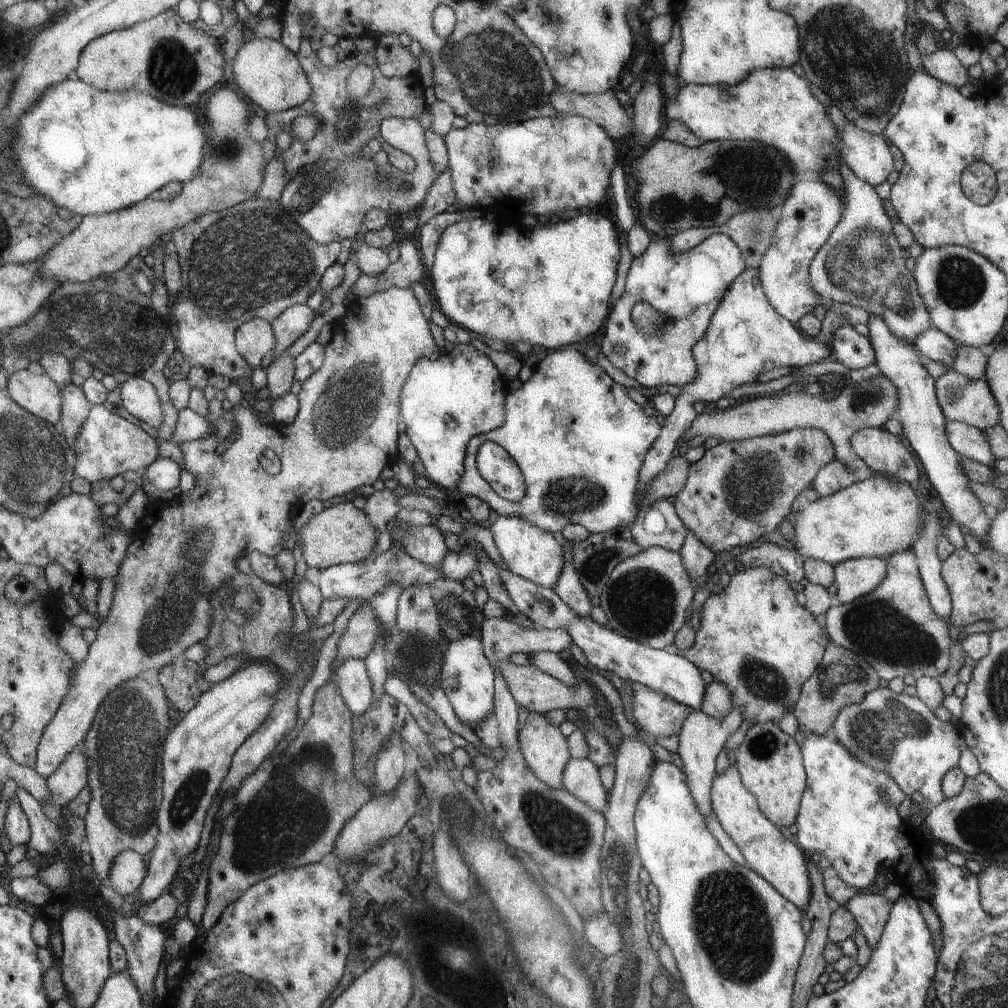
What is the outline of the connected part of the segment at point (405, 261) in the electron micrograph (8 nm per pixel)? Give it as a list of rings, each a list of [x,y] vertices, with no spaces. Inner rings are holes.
[[[413,238],[398,240],[398,247],[400,258],[394,264],[390,264],[383,274],[370,278],[362,273],[356,280],[350,290],[357,299],[371,296],[391,287],[409,288],[413,284],[422,283],[427,270],[419,247],[413,242]]]

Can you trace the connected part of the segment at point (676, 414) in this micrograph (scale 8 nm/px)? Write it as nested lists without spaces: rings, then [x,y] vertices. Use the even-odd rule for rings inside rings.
[[[748,269],[732,283],[729,291],[726,292],[724,299],[721,301],[720,308],[713,316],[712,323],[706,332],[705,337],[693,349],[693,356],[697,362],[697,375],[682,388],[680,396],[676,398],[674,411],[666,418],[666,424],[656,441],[650,446],[645,457],[644,465],[640,470],[640,479],[638,484],[639,492],[637,493],[637,506],[641,502],[641,496],[645,495],[645,486],[652,481],[656,475],[665,470],[666,464],[677,454],[677,442],[681,435],[688,430],[693,422],[694,415],[705,402],[717,402],[733,391],[737,386],[746,383],[762,383],[790,374],[796,368],[805,365],[812,365],[824,361],[831,354],[832,349],[826,343],[818,339],[806,338],[798,328],[794,326],[785,317],[782,317],[776,309],[773,308],[772,302],[766,297],[765,290],[761,286],[760,272],[758,269]]]

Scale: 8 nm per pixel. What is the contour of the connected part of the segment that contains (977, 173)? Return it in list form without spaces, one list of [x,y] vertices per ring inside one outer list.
[[[977,161],[970,164],[961,179],[966,197],[977,205],[993,202],[997,194],[997,173],[987,163]]]

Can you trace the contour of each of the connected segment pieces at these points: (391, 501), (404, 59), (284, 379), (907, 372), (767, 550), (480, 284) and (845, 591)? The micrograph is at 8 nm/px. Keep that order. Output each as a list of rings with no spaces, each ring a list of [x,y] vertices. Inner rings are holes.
[[[390,490],[369,491],[363,512],[372,521],[378,534],[386,531],[387,526],[401,511],[397,501],[398,497]]]
[[[386,34],[376,41],[375,60],[386,77],[406,77],[418,74],[419,63],[408,48],[400,44],[396,34]]]
[[[287,351],[275,356],[272,363],[266,368],[268,375],[267,388],[271,395],[268,400],[272,402],[281,395],[287,394],[295,383],[295,359]]]
[[[872,314],[867,327],[870,333],[869,340],[875,351],[875,364],[880,367],[881,373],[889,377],[898,388],[899,406],[895,416],[903,425],[904,436],[908,438],[912,448],[921,458],[922,466],[944,502],[953,523],[960,526],[964,535],[969,532],[974,533],[984,544],[984,548],[989,548],[985,537],[993,513],[968,489],[972,482],[961,470],[960,454],[949,444],[946,430],[948,418],[937,397],[934,378],[920,363],[921,354],[916,350],[916,345],[913,346],[912,343],[895,335],[884,317]]]
[[[758,543],[752,550],[738,556],[738,559],[747,568],[768,568],[788,582],[799,582],[805,578],[804,562],[795,548],[787,550],[774,543]]]
[[[593,210],[590,216],[582,214],[582,216],[566,220],[566,222],[550,223],[545,226],[537,225],[534,230],[522,230],[518,226],[504,226],[502,228],[502,226],[490,224],[486,220],[456,222],[448,229],[445,229],[441,235],[437,245],[435,260],[429,272],[432,278],[432,290],[438,297],[439,309],[451,323],[482,335],[487,340],[500,339],[505,343],[509,342],[516,345],[520,345],[520,340],[522,340],[524,343],[530,342],[530,346],[538,344],[546,349],[554,350],[565,345],[578,345],[579,342],[584,341],[584,338],[594,334],[600,328],[600,324],[606,320],[606,316],[610,315],[612,310],[610,294],[612,294],[612,288],[614,288],[614,282],[616,282],[618,260],[620,260],[620,250],[618,250],[618,234],[614,230],[614,224],[608,218],[600,216],[596,210]]]
[[[884,557],[849,559],[833,566],[835,574],[829,580],[836,585],[836,602],[853,603],[868,595],[885,580],[888,564]]]

